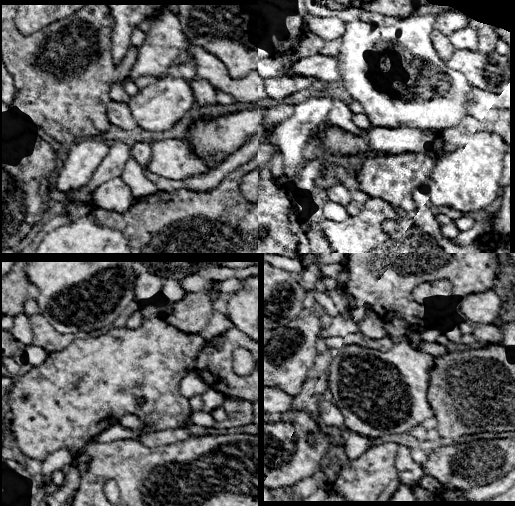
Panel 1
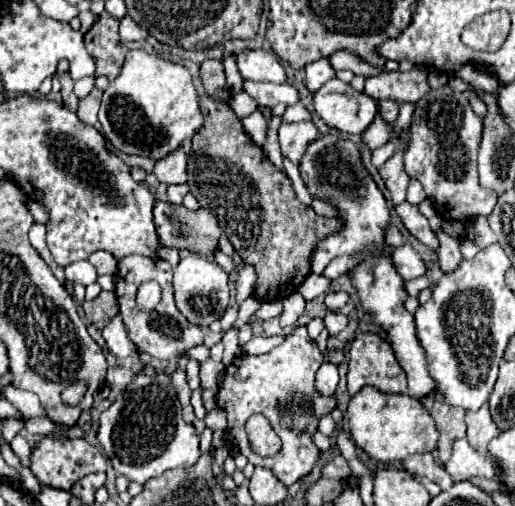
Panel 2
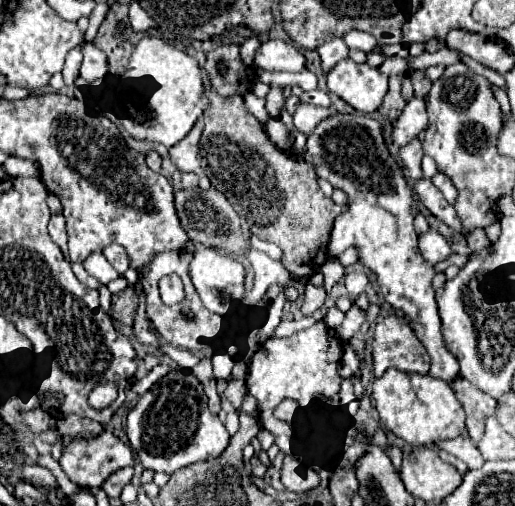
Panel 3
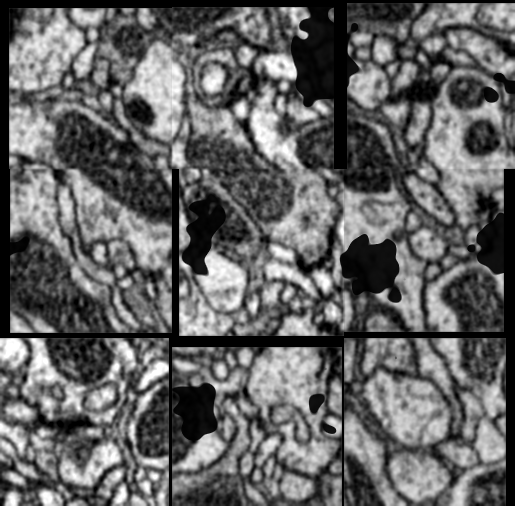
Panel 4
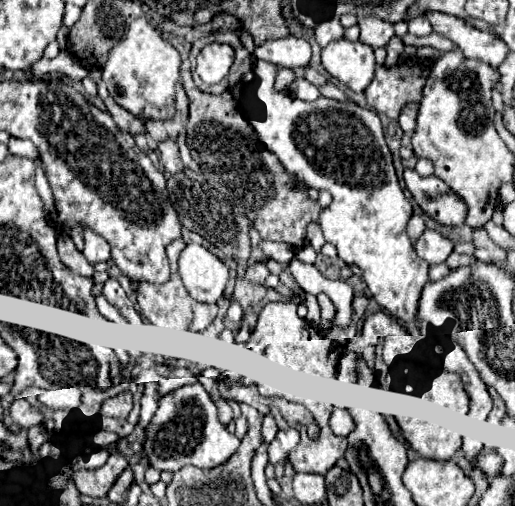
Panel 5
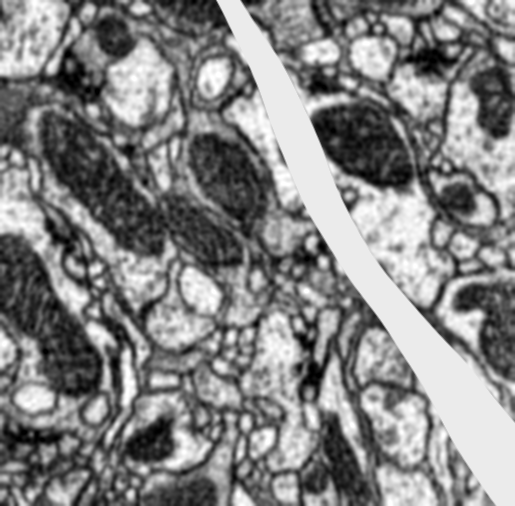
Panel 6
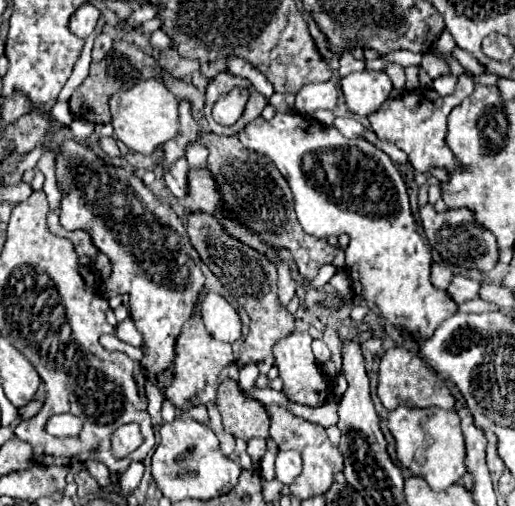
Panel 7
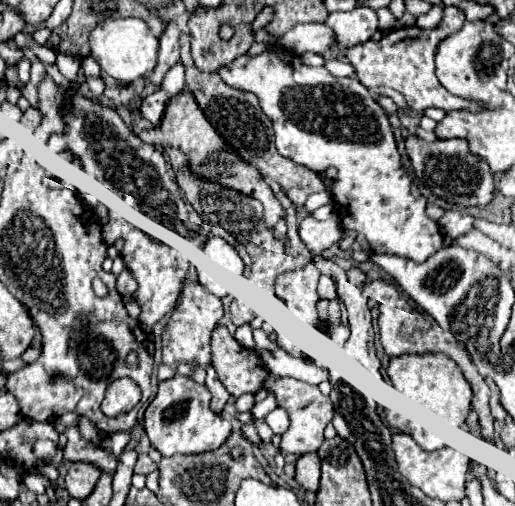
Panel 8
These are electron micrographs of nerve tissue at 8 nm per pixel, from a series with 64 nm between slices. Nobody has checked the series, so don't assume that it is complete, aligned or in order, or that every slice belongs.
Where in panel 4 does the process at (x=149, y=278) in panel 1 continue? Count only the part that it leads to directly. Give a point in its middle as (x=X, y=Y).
(x=174, y=157)

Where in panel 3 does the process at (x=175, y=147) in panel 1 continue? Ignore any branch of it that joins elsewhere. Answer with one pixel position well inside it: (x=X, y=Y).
(x=307, y=116)

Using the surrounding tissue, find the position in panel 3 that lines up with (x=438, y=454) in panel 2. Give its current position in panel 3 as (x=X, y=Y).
(x=468, y=433)

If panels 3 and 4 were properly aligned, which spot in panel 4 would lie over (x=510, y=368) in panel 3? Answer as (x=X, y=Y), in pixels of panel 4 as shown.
(x=500, y=368)

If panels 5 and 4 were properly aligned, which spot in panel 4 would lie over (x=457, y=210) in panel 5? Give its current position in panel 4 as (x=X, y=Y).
(x=456, y=213)

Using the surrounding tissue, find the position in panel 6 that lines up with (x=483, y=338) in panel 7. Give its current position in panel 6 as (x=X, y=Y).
(x=487, y=298)

